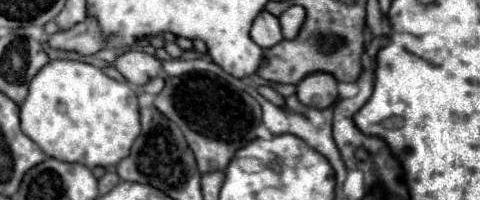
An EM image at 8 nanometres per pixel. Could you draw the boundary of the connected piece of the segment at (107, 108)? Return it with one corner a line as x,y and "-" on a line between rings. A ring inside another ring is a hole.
52,60
36,78
32,78
28,96
20,104
22,130
32,138
44,154
62,160
62,162
80,162
88,168
94,166
114,166
128,156
132,142
140,134
140,116
138,116
138,98
128,82
118,82
108,78
100,68
78,62
78,60

